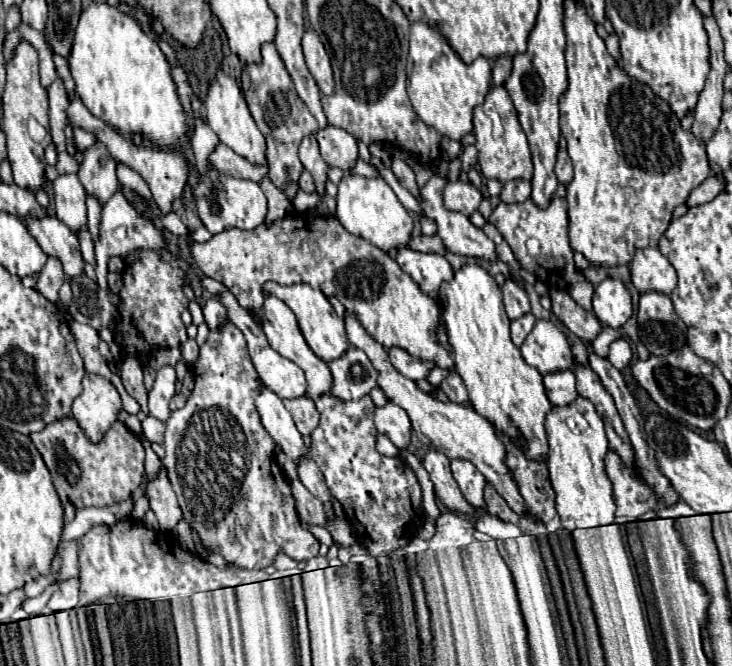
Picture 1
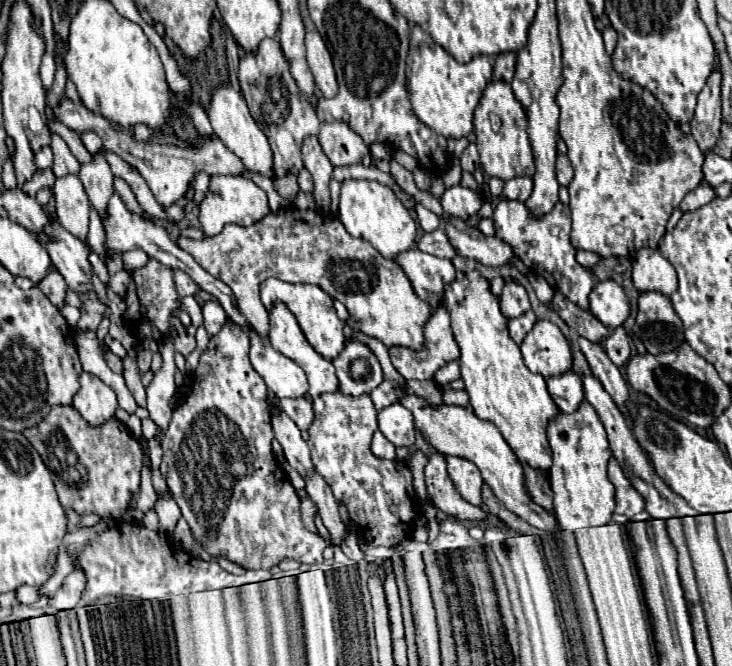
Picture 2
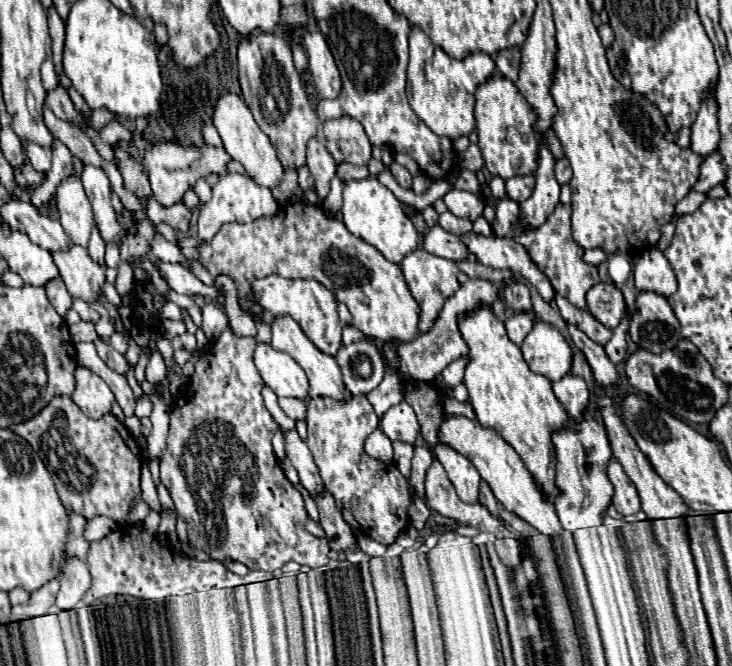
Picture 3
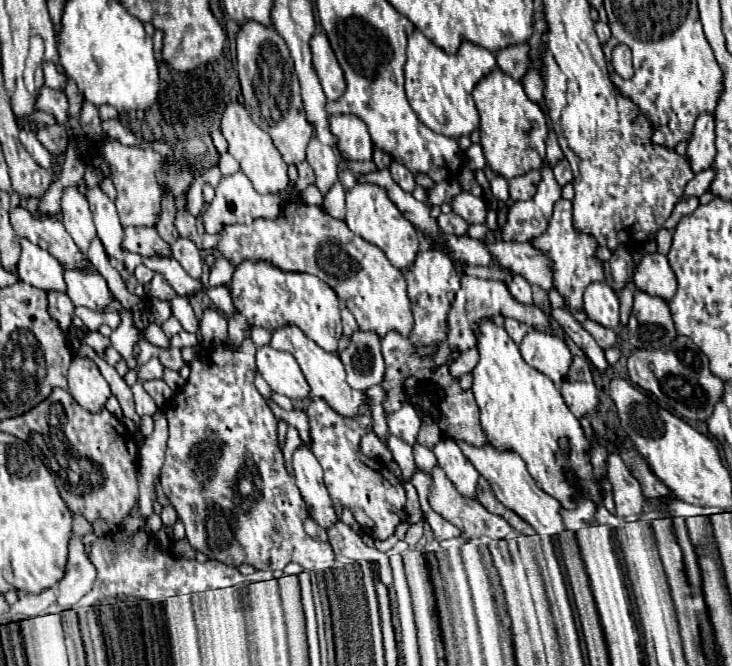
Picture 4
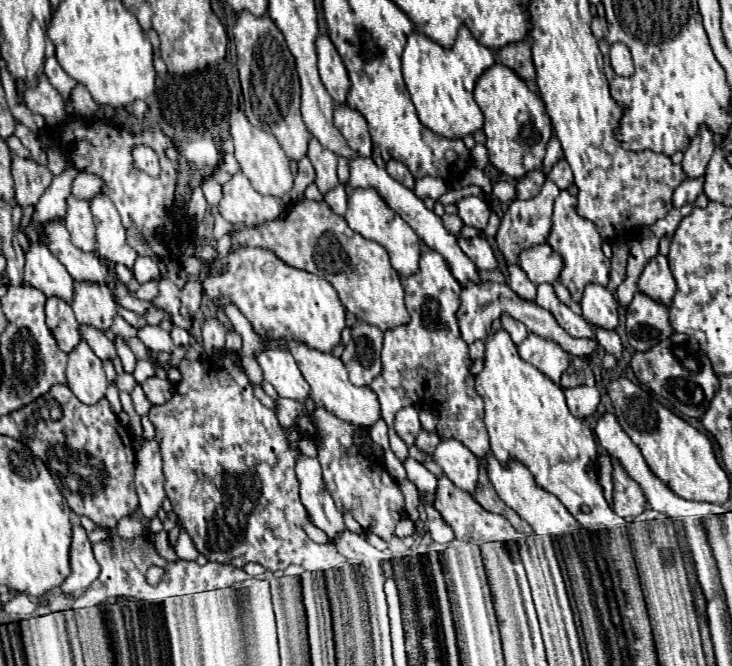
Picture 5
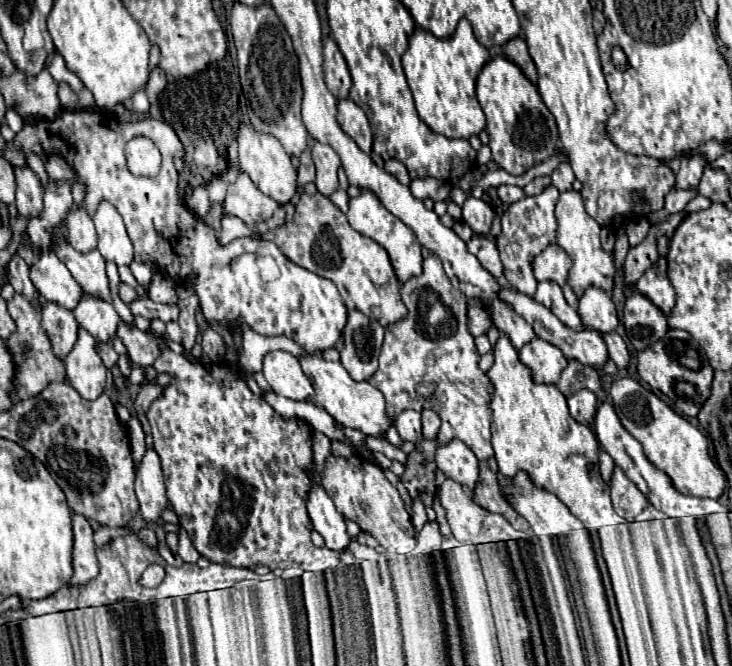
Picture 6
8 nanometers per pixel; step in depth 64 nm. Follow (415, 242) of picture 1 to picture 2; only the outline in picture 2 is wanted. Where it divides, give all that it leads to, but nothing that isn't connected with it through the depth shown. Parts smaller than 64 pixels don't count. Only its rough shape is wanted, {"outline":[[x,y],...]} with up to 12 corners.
{"outline":[[442,226],[426,232],[418,248],[422,252],[450,258],[458,256]]}

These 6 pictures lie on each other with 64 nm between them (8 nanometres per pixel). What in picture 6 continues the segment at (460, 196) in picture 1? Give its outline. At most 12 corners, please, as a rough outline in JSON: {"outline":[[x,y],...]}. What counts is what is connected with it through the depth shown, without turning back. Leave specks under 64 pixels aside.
{"outline":[[468,198],[462,220],[474,234],[488,234],[494,212],[480,198]]}

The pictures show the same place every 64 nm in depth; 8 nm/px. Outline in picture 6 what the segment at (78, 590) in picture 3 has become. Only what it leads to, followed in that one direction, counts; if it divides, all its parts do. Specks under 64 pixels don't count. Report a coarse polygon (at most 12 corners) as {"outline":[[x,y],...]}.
{"outline":[[72,514],[74,576],[86,584],[98,574],[94,530],[82,514]]}

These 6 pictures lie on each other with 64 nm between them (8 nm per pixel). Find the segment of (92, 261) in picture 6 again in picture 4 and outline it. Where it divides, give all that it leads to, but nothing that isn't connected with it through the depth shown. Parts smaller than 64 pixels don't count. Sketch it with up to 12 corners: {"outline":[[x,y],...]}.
{"outline":[[10,212],[20,238],[48,250],[64,268],[96,270],[58,218]]}

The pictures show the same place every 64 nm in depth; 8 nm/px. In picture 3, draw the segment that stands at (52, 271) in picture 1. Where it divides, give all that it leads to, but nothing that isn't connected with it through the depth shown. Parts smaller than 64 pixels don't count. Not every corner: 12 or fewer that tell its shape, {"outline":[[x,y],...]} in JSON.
{"outline":[[50,280],[46,288],[54,310],[64,318],[72,308],[72,296],[62,280]]}

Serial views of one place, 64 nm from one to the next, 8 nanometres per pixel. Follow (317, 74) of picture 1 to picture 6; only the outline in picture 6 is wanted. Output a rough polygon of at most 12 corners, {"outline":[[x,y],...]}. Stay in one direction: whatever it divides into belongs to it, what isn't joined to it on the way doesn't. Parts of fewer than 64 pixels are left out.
{"outline":[[324,38],[328,90],[348,98],[352,78],[338,44]]}

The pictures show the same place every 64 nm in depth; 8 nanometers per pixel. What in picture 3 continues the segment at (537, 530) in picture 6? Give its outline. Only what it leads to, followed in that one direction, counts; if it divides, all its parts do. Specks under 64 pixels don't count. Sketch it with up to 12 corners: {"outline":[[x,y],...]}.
{"outline":[[468,418],[438,436],[476,466],[506,510],[540,534],[562,532],[508,442]]}

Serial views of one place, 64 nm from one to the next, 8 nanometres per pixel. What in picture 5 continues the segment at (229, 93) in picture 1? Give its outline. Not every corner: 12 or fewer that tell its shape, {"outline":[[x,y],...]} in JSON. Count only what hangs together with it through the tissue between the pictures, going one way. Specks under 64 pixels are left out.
{"outline":[[230,116],[240,170],[256,192],[284,198],[292,190],[282,146],[252,126]]}

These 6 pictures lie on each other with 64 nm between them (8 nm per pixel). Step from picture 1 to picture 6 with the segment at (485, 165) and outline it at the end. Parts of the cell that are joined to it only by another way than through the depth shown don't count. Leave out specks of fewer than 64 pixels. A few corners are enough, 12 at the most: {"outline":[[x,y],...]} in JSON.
{"outline":[[504,54],[476,96],[492,160],[522,176],[548,160],[558,128],[536,86]]}

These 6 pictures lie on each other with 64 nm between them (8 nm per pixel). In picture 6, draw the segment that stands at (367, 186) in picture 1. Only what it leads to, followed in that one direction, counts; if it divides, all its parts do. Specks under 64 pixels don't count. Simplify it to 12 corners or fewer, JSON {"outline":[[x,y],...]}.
{"outline":[[370,190],[346,212],[356,232],[386,248],[396,278],[422,272],[422,246]]}

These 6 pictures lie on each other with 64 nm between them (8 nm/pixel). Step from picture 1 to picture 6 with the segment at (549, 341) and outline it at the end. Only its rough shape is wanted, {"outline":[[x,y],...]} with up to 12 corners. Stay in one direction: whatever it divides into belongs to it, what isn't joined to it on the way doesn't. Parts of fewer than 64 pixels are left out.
{"outline":[[540,338],[518,354],[534,382],[556,384],[568,364],[560,348]]}

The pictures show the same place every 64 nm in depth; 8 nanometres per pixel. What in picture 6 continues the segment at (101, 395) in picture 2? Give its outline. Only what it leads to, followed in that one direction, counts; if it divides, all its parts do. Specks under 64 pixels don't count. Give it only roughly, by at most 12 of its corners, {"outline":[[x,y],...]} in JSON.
{"outline":[[82,326],[66,380],[86,400],[106,388],[98,342]]}

